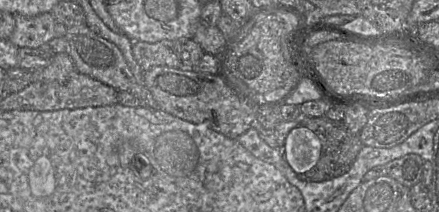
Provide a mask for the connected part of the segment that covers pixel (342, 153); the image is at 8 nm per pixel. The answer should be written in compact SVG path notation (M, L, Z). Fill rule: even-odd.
M302 114L294 121L314 132L320 141L320 154L316 164L303 173L297 173L297 179L303 182L321 183L342 176L349 170L364 146L359 134L351 132L342 121L334 121L325 116L307 117Z

